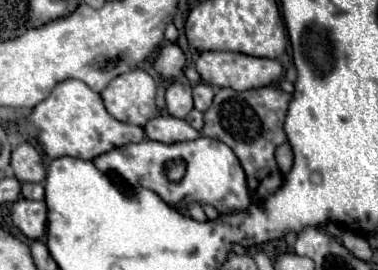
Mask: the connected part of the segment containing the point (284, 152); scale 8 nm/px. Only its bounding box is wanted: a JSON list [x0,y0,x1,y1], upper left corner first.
[275,143,293,175]

